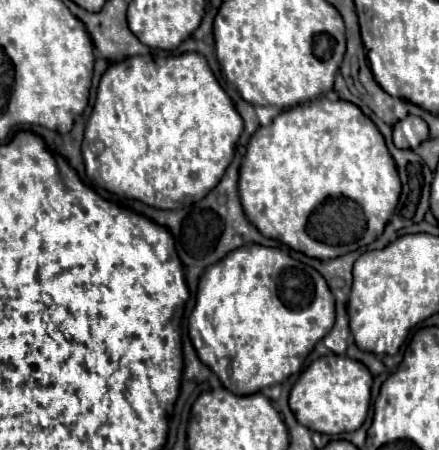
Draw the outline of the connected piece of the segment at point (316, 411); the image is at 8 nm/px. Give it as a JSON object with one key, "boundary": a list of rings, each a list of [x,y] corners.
{"boundary":[[[328,354],[314,360],[298,378],[290,392],[290,408],[302,426],[320,434],[354,432],[362,426],[372,392],[372,374],[368,368],[348,356]]]}

